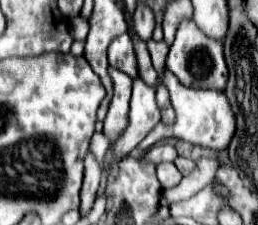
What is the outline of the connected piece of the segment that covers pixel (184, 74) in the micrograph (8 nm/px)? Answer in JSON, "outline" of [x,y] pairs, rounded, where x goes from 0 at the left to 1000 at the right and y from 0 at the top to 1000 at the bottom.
{"outline":[[[717,93],[686,129],[686,156],[655,218],[640,289],[725,387],[849,396],[849,404],[872,396],[880,289],[872,289],[872,253],[864,253],[864,182],[833,182],[833,173],[802,164],[787,138],[771,138],[771,120],[748,93]]]}

